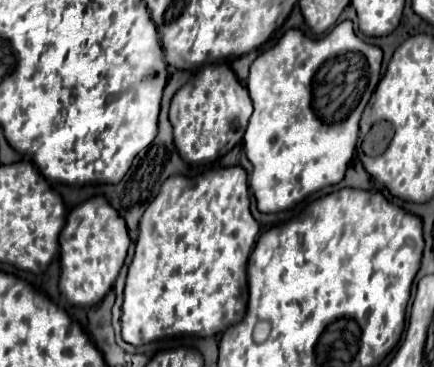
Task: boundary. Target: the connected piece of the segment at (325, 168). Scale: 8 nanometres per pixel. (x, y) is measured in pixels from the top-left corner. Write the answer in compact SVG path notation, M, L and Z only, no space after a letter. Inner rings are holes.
M351 21L335 25L327 35L317 39L303 35L299 29L289 29L271 49L259 53L259 57L251 65L247 79L247 89L253 99L255 111L245 131L243 147L247 159L253 165L249 185L261 213L289 211L313 193L321 191L327 185L335 185L345 177L345 171L357 147L361 113L381 79L381 63L381 49L361 41L353 31ZM347 51L361 53L367 59L369 93L365 93L367 97L361 99L349 119L345 119L343 123L325 123L313 113L311 107L313 77L325 61Z

